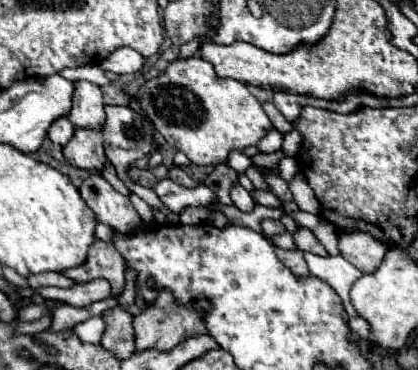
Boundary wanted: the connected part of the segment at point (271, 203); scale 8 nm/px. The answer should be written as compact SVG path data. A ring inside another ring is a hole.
M254 189L254 191L250 191L250 195L252 195L252 199L254 199L254 203L258 203L258 205L264 205L264 207L280 207L282 203L270 193L270 191L260 191L260 189Z

